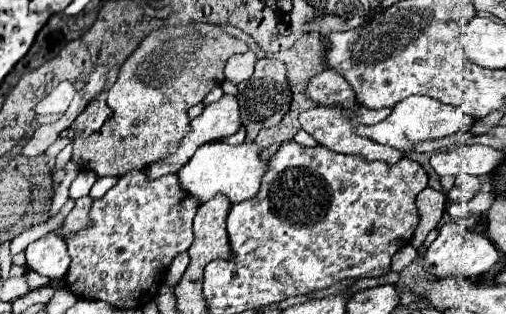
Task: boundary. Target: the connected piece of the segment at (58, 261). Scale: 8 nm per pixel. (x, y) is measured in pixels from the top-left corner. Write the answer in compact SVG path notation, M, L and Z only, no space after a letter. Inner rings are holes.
M47 233L45 237L33 241L25 249L25 255L29 269L51 279L63 279L71 261L67 253L67 243L57 233Z

